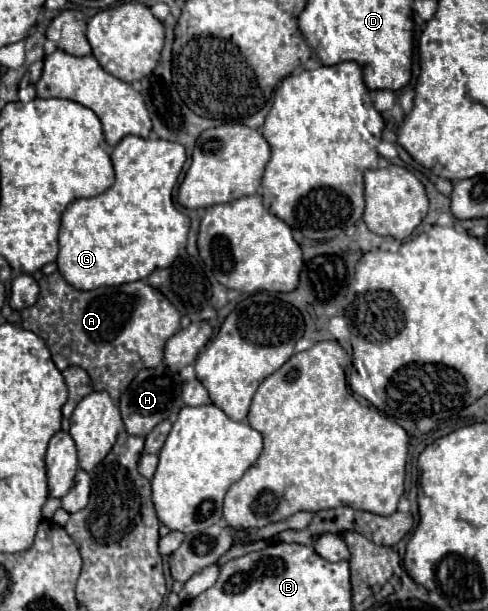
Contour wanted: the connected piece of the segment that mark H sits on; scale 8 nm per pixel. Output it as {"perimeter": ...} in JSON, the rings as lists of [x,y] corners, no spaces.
{"perimeter":[[[161,363],[159,367],[153,367],[153,369],[141,369],[119,401],[119,411],[121,411],[127,433],[145,437],[163,419],[177,417],[177,413],[183,407],[181,387],[183,387],[183,381],[181,381],[179,373],[171,371],[165,363]]]}

